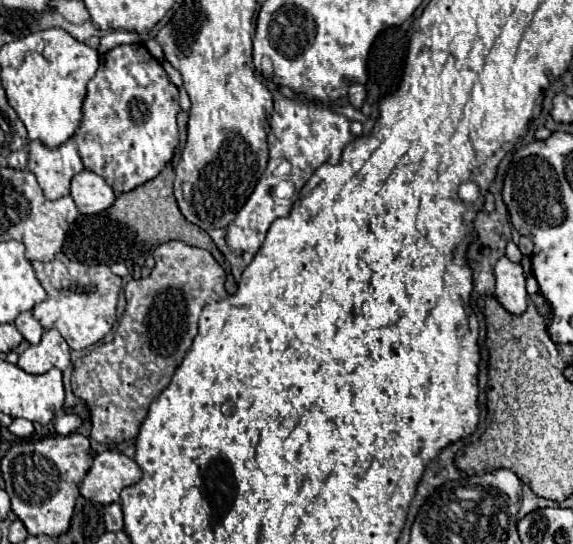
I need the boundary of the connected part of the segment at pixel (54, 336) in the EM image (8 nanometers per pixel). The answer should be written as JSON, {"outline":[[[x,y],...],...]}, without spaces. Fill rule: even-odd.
{"outline":[[[45,330],[37,346],[29,346],[19,354],[19,368],[29,374],[45,374],[51,368],[65,370],[69,366],[69,346],[57,330]]]}

